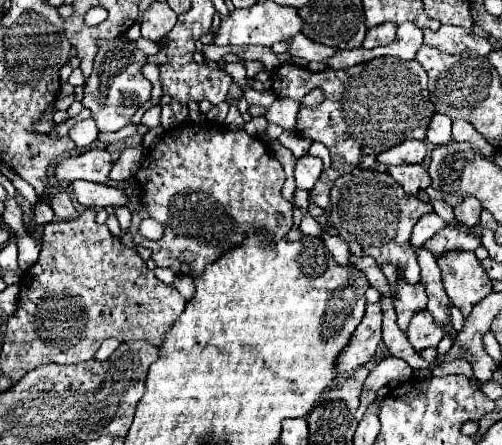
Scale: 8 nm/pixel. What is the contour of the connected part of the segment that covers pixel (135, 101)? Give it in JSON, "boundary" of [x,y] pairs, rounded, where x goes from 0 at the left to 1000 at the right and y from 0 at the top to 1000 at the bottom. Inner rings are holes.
{"boundary":[[[247,79],[231,83],[227,92],[199,97],[199,115],[187,137],[187,160],[171,178],[171,204],[163,222],[163,236],[183,249],[183,267],[191,272],[199,294],[239,294],[263,272],[267,254],[299,222],[303,187],[279,164],[279,151],[287,146],[283,133],[291,133],[291,124],[279,119]]]}

